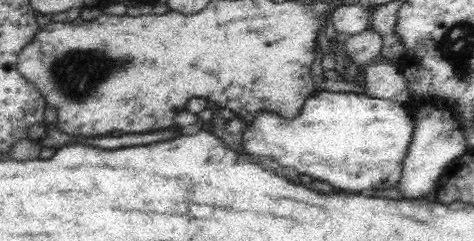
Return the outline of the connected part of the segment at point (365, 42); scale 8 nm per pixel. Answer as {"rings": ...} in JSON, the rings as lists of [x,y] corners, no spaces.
{"rings":[[[373,28],[363,30],[346,39],[345,49],[349,59],[365,68],[378,54],[381,54],[383,38]]]}

